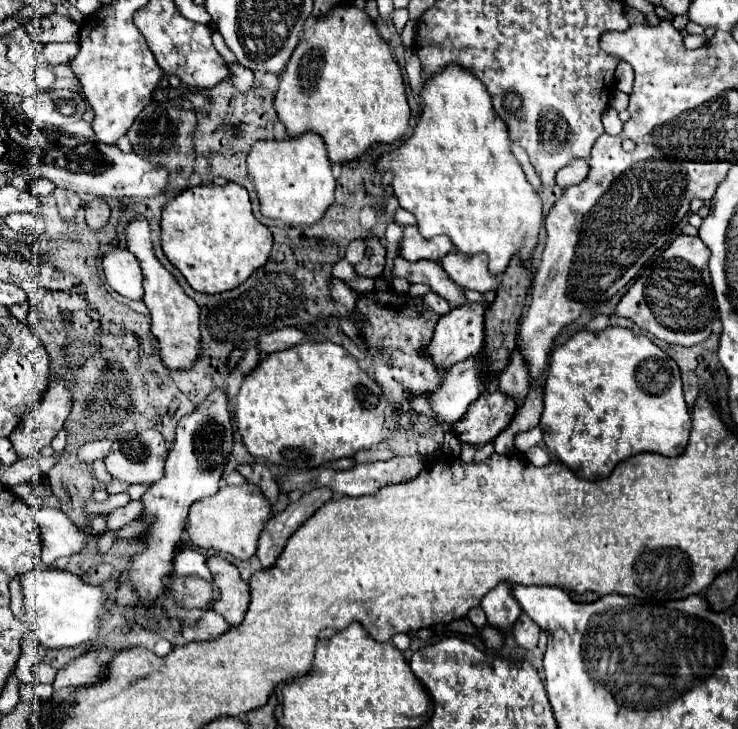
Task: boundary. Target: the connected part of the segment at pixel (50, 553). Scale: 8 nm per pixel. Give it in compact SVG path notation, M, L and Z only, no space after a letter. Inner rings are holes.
M39 508L39 518L35 518L39 526L39 548L43 550L41 562L43 566L51 566L61 556L77 554L87 536L57 508Z

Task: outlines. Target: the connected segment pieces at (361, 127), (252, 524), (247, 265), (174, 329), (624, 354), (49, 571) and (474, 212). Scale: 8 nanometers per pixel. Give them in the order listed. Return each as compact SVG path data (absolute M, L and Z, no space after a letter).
M333 6L323 14L291 54L281 74L275 94L275 110L287 128L287 136L299 136L307 130L317 132L325 144L331 162L349 162L361 156L375 142L395 142L409 126L409 104L397 62L391 58L387 42L379 36L373 20L355 6Z
M245 482L241 486L221 486L219 492L207 500L199 500L189 510L187 538L201 548L215 548L233 554L239 560L249 560L257 552L257 540L267 520L273 516L271 502L257 484Z
M205 184L205 186L193 186L177 194L173 200L169 200L163 206L163 218L161 218L161 246L165 256L171 264L175 264L181 274L187 278L191 288L205 292L205 294L221 294L223 290L233 290L235 286L243 284L257 268L265 266L271 254L273 236L267 226L263 226L255 216L251 208L249 194L239 184Z
M137 214L127 226L125 226L125 238L127 238L127 250L133 252L141 264L143 270L143 302L147 304L151 312L151 332L159 340L159 352L163 358L163 364L169 370L175 368L189 368L195 358L199 356L199 306L183 292L175 276L157 260L153 242L151 242L151 224L145 216Z
M609 326L599 332L579 330L551 352L551 370L543 392L543 414L539 422L547 450L579 478L603 480L613 468L635 454L657 452L679 456L689 440L691 412L683 398L679 366L645 334L629 328Z
M33 568L23 574L20 585L25 605L21 617L15 618L27 624L43 648L71 648L97 638L99 616L105 612L105 594L99 586L89 586L79 576L53 568Z
M449 64L423 84L421 114L415 132L395 152L383 154L375 162L375 172L381 176L393 176L393 194L397 196L401 208L415 214L419 232L425 238L445 234L463 254L485 252L489 256L489 270L493 274L503 274L511 256L519 252L531 254L537 246L537 234L543 222L541 200L533 186L525 180L525 174L511 152L507 124L499 116L495 118L487 88L467 68Z

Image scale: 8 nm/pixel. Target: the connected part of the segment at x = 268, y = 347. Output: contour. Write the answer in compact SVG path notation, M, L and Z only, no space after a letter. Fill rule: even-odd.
M285 328L279 332L269 332L265 336L261 336L261 340L257 342L261 356L267 356L271 352L279 352L285 348L291 348L295 344L299 344L303 340L303 332L299 332L297 328Z

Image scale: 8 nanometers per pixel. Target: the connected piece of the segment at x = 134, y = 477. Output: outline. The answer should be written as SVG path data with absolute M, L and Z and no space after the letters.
M145 430L139 434L119 434L105 456L107 472L127 484L153 484L163 476L163 464L167 460L167 446L157 430Z

